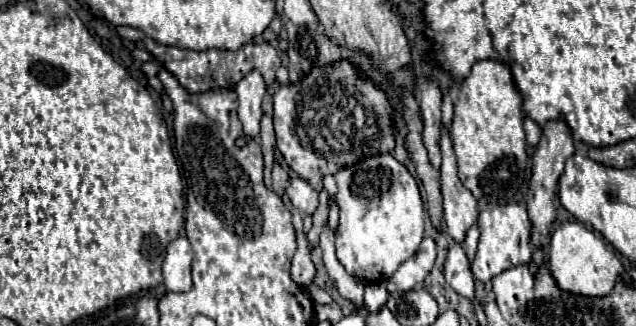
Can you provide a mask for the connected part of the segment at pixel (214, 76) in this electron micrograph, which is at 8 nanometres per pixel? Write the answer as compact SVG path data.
M137 32L139 38L143 40L145 48L153 54L153 58L157 62L161 62L179 82L183 88L191 90L191 92L205 92L211 88L233 88L249 70L257 68L265 82L271 84L275 78L275 70L281 66L281 56L279 50L271 44L249 44L249 46L241 46L241 50L205 50L205 52L197 52L197 50L181 50L177 46L163 46L153 42L151 38L143 36L141 32Z

